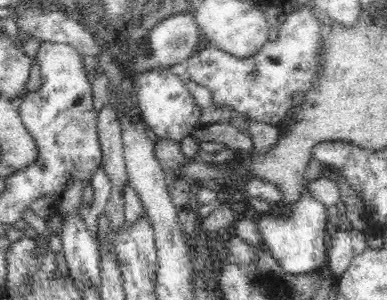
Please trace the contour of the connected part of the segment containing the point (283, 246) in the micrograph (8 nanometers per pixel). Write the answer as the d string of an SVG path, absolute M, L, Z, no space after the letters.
M305 182L305 189L302 190L300 199L290 206L291 214L285 221L279 221L276 217L267 217L266 214L262 214L259 218L258 226L262 240L268 245L271 254L287 274L314 272L328 259L328 249L325 246L324 237L329 223L326 216L327 206L314 197L308 184L309 182Z

